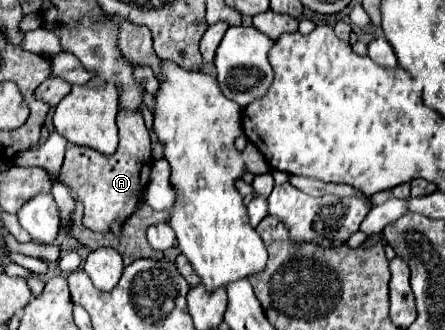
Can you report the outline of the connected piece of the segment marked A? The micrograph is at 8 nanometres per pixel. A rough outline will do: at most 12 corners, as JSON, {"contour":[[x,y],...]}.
{"contour":[[121,108],[107,156],[69,144],[61,182],[85,228],[137,210],[153,166],[143,116]]}

